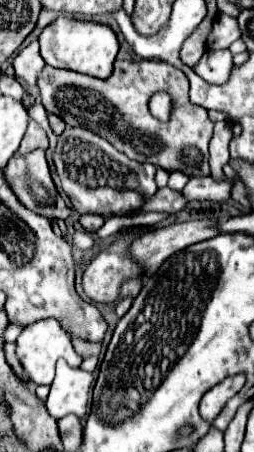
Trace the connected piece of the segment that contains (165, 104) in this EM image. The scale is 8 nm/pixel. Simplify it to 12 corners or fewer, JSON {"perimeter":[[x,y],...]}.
{"perimeter":[[155,94],[149,100],[151,114],[169,119],[169,96]]}

